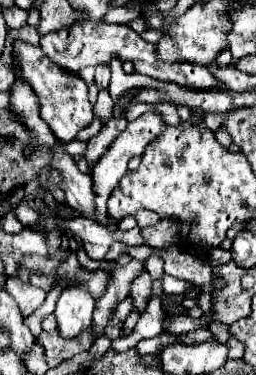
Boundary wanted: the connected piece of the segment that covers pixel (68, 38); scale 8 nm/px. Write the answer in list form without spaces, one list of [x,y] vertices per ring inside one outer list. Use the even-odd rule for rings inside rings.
[[[82,22],[58,32],[50,32],[46,36],[40,38],[40,46],[46,52],[46,56],[56,64],[62,66],[62,70],[70,72],[70,74],[80,74],[80,70],[84,70],[86,66],[96,66],[96,64],[108,64],[112,58],[120,58],[124,60],[132,60],[136,66],[136,72],[146,74],[154,80],[160,82],[172,82],[178,86],[186,86],[186,88],[194,88],[194,90],[214,90],[218,88],[222,82],[214,78],[214,74],[208,72],[206,66],[194,66],[194,64],[186,64],[186,62],[174,62],[174,64],[164,64],[160,60],[156,60],[156,52],[154,52],[154,44],[148,44],[140,38],[140,34],[136,34],[130,26],[126,24],[104,24],[104,22]]]

